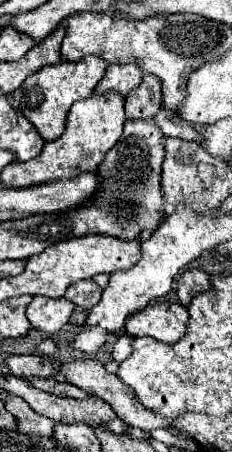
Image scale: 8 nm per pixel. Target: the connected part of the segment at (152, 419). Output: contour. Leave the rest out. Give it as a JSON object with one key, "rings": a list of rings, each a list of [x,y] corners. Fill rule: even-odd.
{"rings":[[[71,360],[71,362],[57,362],[57,366],[61,366],[61,374],[75,386],[87,390],[89,394],[93,396],[99,396],[103,398],[107,404],[113,406],[115,414],[125,422],[125,424],[131,424],[131,426],[137,426],[141,430],[153,430],[153,428],[163,428],[167,422],[157,416],[155,412],[151,412],[149,408],[141,406],[139,398],[133,394],[133,390],[129,390],[129,386],[125,386],[117,374],[111,374],[105,370],[105,366],[99,362],[99,360]]]}

